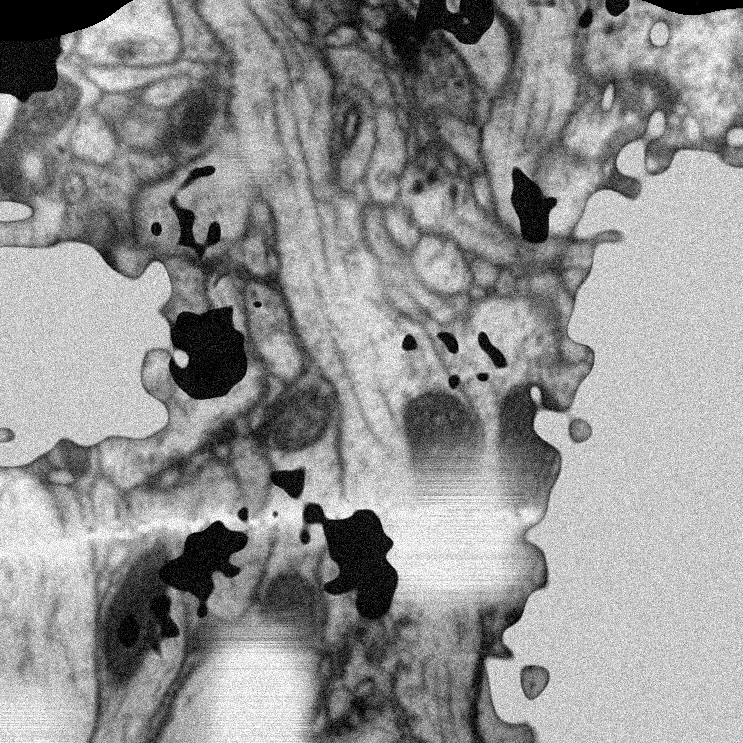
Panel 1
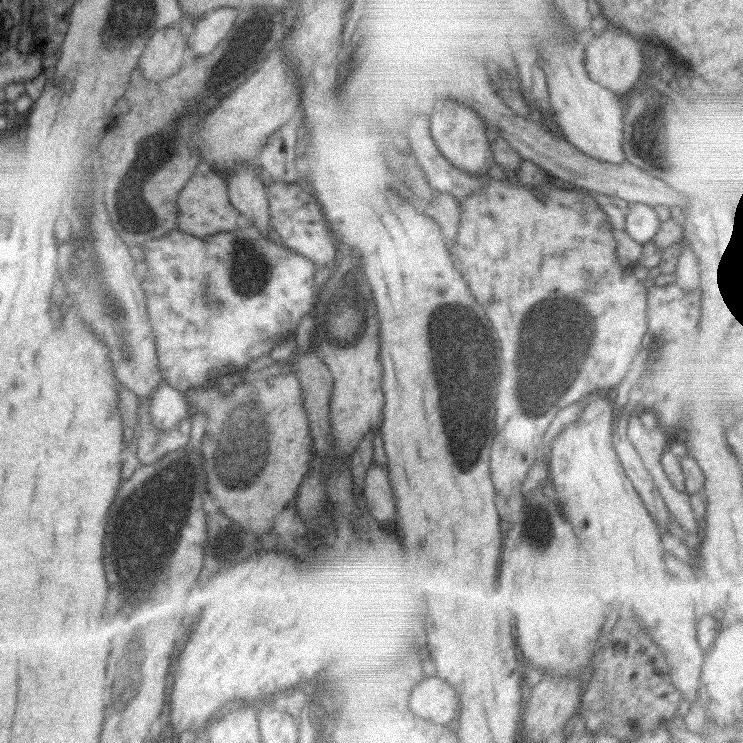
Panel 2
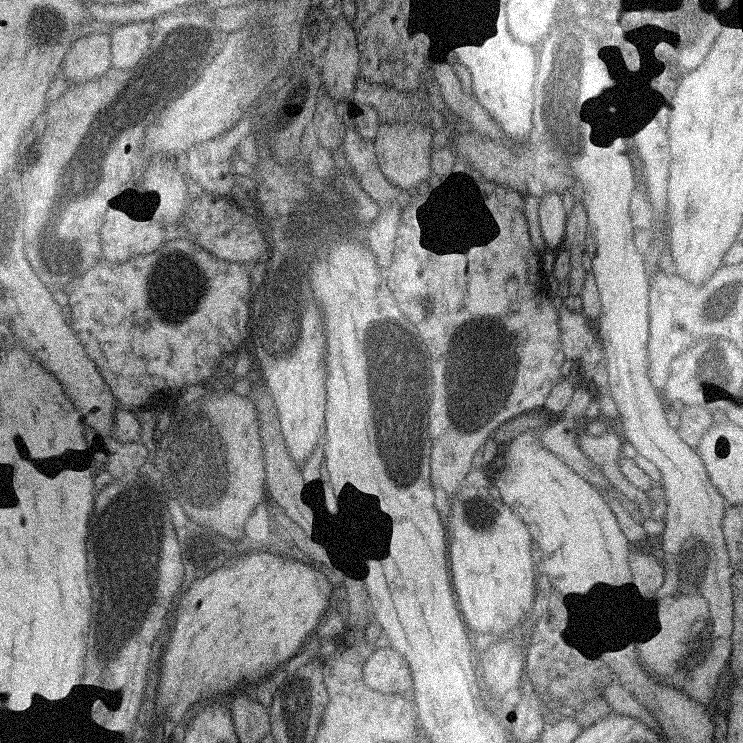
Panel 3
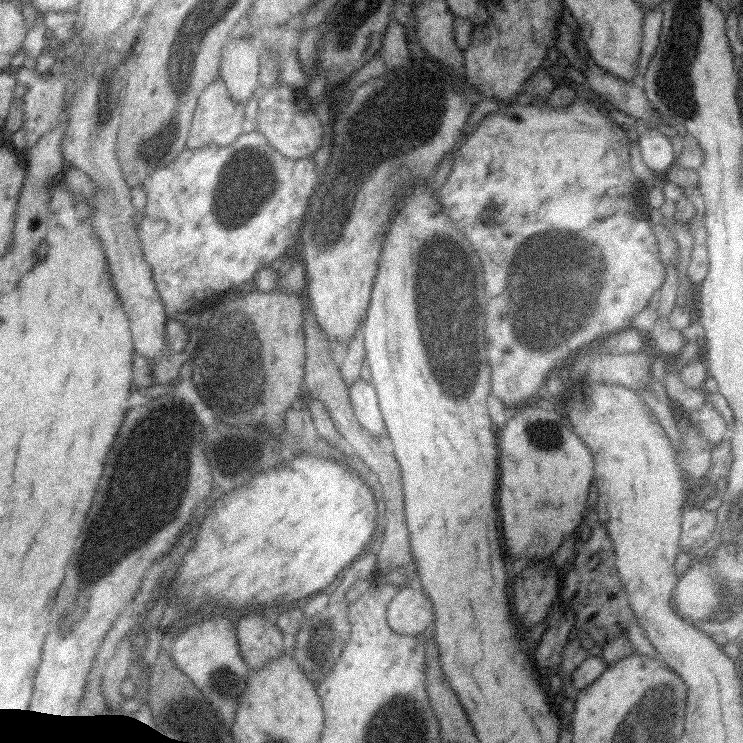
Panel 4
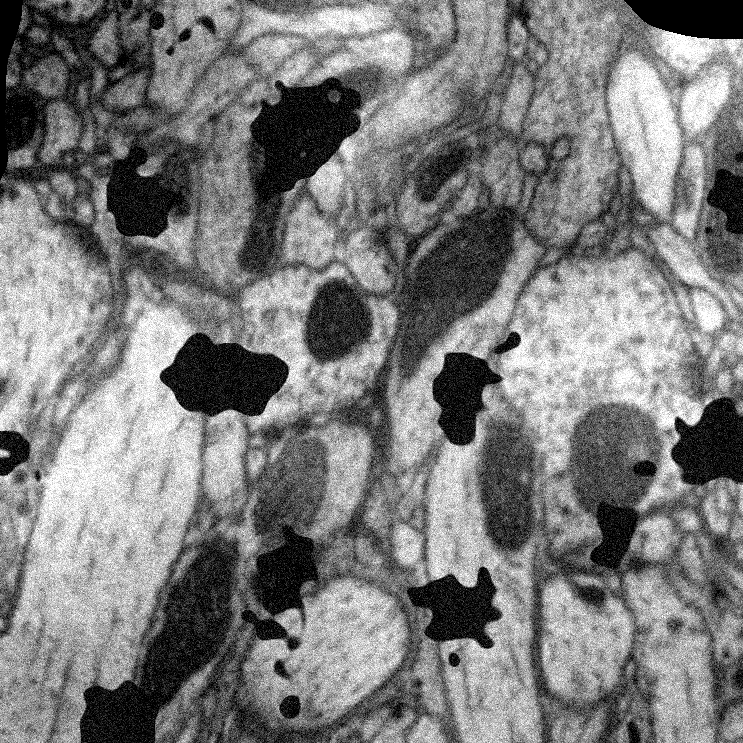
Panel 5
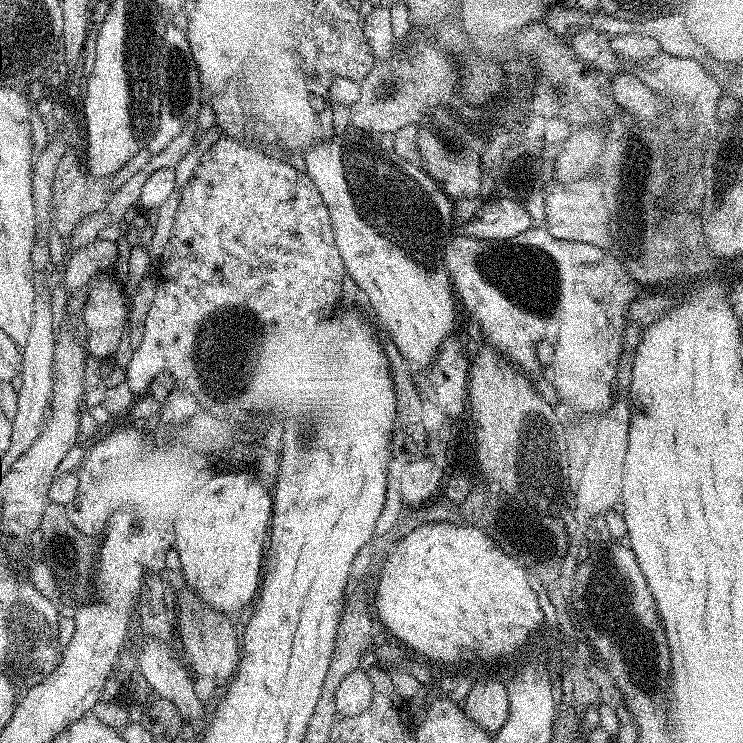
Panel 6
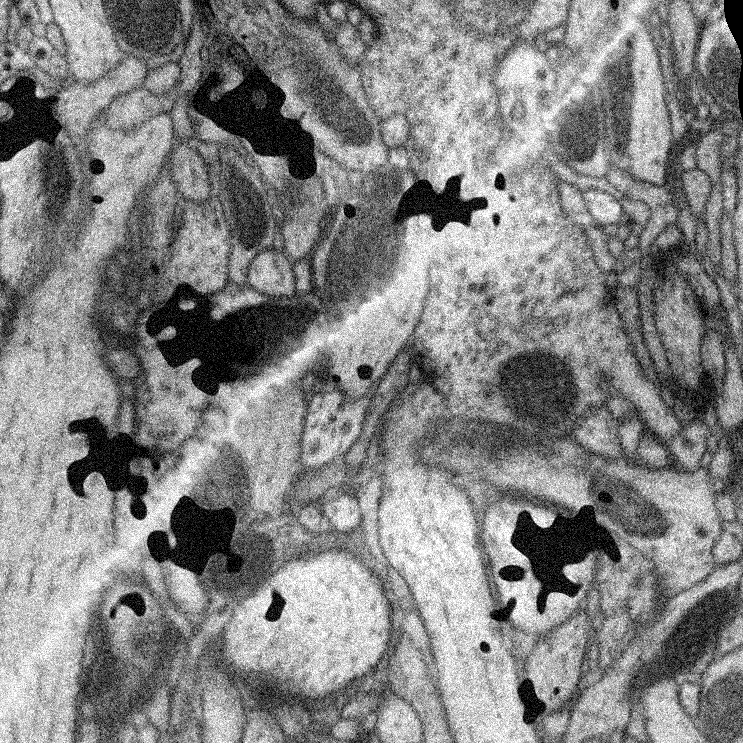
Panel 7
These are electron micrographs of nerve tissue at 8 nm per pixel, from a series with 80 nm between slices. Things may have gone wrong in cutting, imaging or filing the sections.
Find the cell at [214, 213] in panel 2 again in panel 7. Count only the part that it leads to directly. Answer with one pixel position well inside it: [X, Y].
[202, 247]

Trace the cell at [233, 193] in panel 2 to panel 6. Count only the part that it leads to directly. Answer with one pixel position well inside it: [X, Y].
[575, 158]

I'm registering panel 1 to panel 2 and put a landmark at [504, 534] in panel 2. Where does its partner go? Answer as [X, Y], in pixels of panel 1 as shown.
[490, 628]

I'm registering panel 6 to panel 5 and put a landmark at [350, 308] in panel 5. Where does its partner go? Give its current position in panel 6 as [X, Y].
[514, 260]

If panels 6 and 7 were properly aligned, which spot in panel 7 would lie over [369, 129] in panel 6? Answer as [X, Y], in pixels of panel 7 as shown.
[373, 175]

